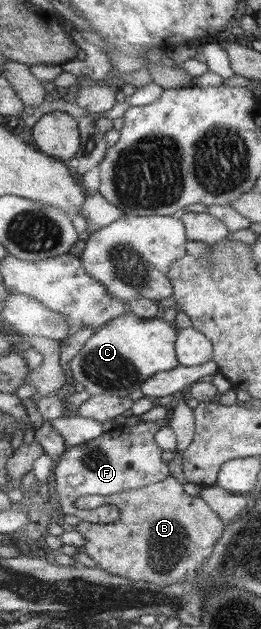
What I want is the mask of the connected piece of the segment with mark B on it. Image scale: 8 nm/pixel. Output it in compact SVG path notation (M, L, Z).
M171 476L162 482L130 492L110 496L86 495L76 501L76 506L82 510L111 508L120 512L120 518L116 523L102 525L81 521L75 528L86 538L85 554L98 567L118 577L148 581L160 586L195 580L198 570L205 564L206 558L212 557L212 552L215 551L216 545L227 529L220 515L216 514L200 496L186 494L182 482L178 482Z

